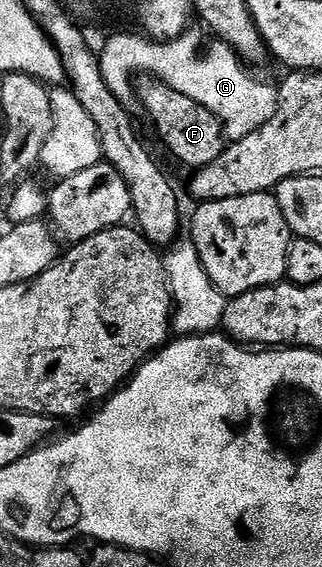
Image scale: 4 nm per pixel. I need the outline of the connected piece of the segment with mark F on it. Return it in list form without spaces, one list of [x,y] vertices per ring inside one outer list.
[[[140,74],[134,79],[134,97],[139,97],[151,126],[155,129],[157,137],[163,141],[163,146],[183,166],[188,166],[188,171],[194,172],[205,168],[205,164],[213,164],[217,156],[226,150],[229,139],[223,133],[223,126],[219,118],[209,112],[197,100],[177,92],[168,82],[155,78],[151,74]]]

